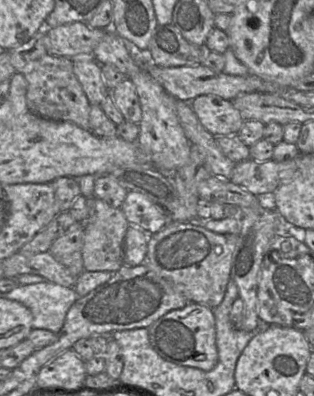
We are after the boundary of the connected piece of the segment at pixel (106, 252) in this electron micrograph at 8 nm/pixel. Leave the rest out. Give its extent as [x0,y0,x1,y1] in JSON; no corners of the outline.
[82,198,130,272]

